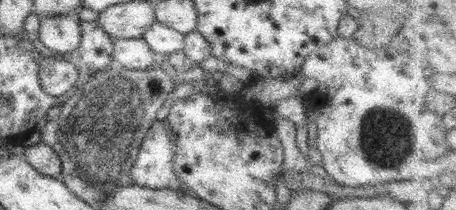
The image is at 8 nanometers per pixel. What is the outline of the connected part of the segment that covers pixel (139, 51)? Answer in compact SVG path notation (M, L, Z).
M113 38L112 56L115 64L132 70L154 68L154 54L143 39Z

